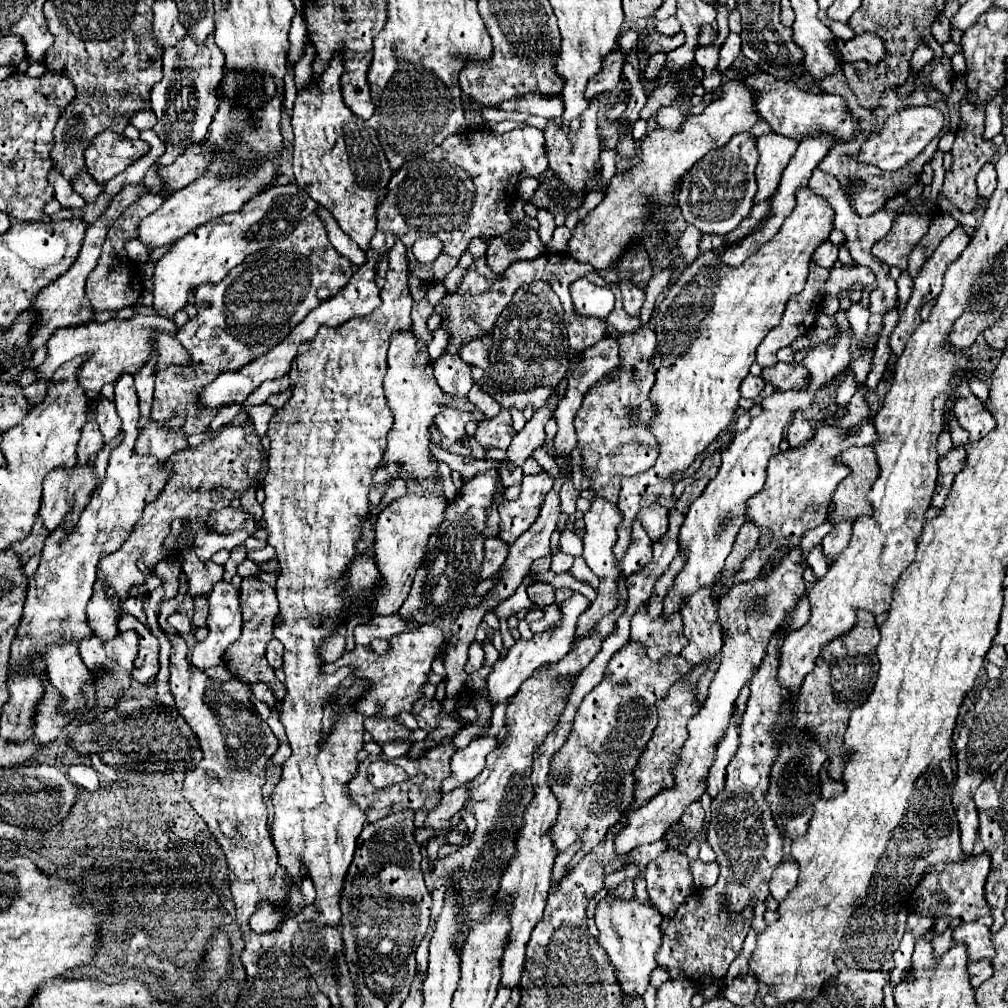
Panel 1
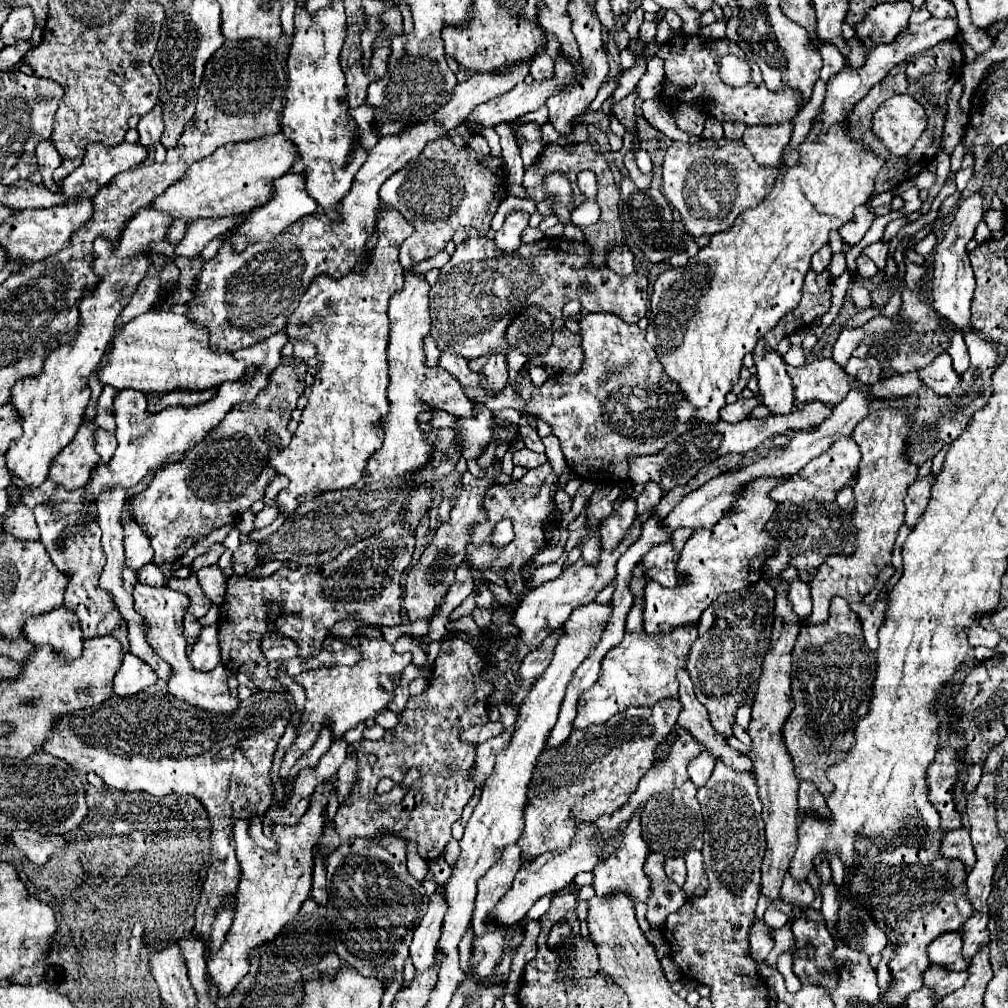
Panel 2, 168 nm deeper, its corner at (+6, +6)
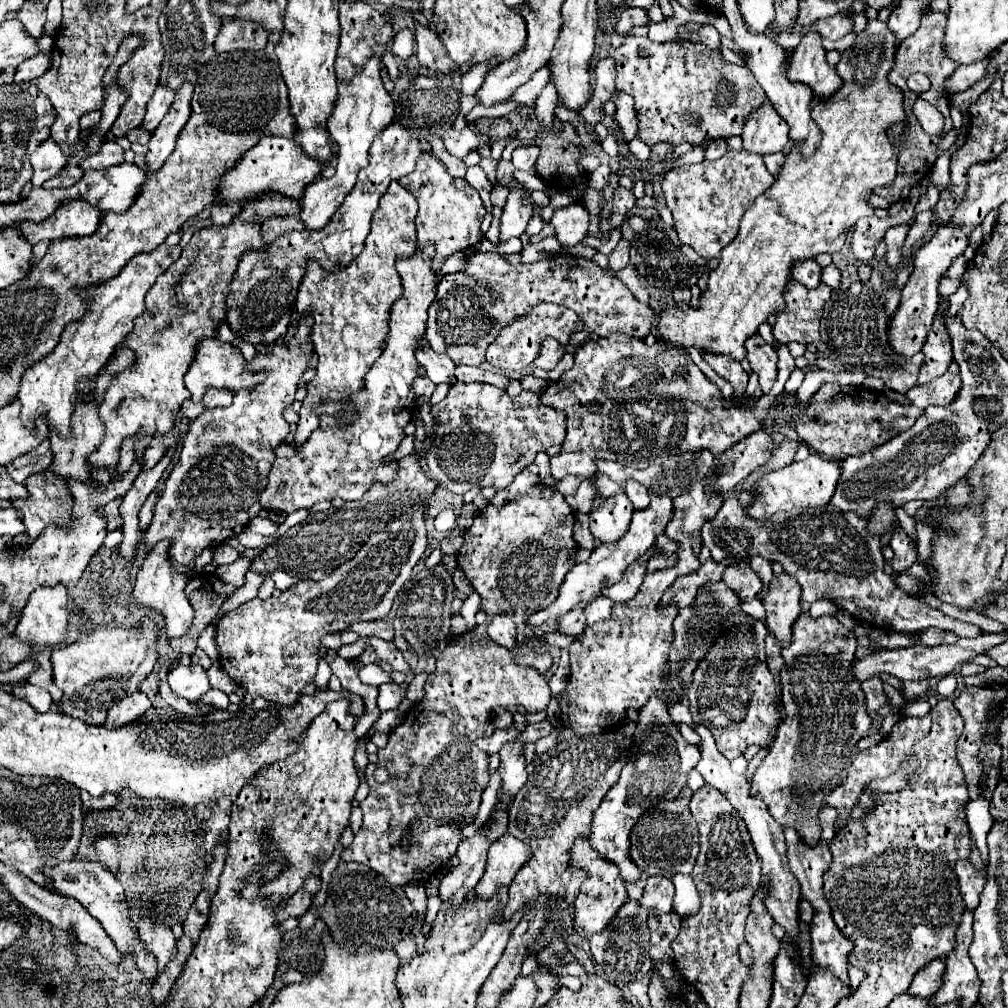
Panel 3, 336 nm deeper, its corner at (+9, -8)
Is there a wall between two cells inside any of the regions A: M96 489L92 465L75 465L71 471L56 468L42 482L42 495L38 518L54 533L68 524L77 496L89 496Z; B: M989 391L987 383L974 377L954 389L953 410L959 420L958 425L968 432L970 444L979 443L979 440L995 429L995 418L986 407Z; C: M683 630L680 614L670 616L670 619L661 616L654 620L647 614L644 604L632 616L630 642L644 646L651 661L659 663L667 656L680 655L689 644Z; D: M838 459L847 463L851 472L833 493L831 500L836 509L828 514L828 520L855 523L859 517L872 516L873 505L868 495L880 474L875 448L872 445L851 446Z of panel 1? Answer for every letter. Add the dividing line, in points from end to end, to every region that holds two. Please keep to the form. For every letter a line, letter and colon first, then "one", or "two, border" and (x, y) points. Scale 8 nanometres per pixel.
A: one
B: two, border (968, 382), (970, 391), (985, 405)
C: one
D: one

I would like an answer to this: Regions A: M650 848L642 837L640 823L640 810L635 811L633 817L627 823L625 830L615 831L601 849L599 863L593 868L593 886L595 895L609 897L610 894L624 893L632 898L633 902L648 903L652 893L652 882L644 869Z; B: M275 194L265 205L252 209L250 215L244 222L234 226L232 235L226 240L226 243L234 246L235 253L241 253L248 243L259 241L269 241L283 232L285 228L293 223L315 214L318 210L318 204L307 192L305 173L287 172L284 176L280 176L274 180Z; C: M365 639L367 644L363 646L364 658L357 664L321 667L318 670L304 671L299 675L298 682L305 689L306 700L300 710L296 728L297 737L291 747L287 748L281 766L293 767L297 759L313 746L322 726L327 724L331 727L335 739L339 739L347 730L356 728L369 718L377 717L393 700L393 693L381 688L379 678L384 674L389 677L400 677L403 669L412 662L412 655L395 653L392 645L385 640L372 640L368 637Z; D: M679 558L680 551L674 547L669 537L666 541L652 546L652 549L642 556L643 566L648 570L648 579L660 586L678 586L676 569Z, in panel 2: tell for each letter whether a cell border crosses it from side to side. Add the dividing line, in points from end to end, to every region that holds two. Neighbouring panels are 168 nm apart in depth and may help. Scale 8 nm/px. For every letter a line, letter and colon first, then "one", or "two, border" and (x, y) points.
A: one
B: one
C: one
D: one

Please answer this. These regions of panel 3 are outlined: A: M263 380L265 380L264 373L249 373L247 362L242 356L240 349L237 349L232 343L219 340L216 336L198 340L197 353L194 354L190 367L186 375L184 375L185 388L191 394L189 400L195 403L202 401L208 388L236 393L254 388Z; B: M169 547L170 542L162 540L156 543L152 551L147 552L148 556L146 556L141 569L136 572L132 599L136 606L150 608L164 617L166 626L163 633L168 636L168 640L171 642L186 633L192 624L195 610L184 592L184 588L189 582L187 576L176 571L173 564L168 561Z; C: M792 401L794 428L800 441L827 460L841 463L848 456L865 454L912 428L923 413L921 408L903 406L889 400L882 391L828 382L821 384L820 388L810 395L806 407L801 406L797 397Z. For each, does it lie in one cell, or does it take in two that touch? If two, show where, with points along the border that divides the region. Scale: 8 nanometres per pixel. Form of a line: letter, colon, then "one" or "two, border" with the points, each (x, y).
A: one
B: one
C: one

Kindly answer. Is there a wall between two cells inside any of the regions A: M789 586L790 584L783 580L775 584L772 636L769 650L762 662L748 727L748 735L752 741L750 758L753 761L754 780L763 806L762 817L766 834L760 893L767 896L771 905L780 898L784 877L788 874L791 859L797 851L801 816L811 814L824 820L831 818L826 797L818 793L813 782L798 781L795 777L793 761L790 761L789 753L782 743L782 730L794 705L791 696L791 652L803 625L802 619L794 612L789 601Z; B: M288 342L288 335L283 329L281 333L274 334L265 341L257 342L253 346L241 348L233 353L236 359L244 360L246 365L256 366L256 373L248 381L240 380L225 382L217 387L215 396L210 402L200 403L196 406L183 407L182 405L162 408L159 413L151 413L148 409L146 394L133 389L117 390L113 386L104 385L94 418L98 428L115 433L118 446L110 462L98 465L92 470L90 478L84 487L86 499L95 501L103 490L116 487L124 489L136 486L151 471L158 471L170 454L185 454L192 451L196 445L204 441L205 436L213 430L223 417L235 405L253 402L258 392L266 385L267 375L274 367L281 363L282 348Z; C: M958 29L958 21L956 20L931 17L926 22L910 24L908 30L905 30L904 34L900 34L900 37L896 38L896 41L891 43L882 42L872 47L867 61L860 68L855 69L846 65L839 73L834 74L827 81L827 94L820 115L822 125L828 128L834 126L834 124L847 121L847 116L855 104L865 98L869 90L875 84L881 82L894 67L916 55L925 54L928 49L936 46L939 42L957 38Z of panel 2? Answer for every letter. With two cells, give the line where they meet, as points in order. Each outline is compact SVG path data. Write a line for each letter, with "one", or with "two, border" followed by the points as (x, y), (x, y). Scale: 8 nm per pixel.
A: two, border (800, 781), (797, 787), (797, 810), (801, 815)
B: two, border (120, 391), (113, 399), (115, 433)
C: one

